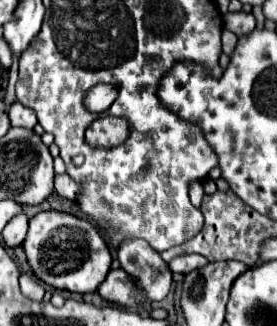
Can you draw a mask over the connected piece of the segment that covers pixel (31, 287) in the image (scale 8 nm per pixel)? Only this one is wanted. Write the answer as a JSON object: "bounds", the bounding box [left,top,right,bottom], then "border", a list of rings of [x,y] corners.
{"bounds":[20,274,44,302],"border":[[[22,274],[22,276],[20,276],[20,290],[22,290],[22,294],[24,294],[26,298],[30,298],[30,300],[42,302],[42,298],[44,298],[44,286],[42,286],[40,282],[32,280],[28,274]]]}

